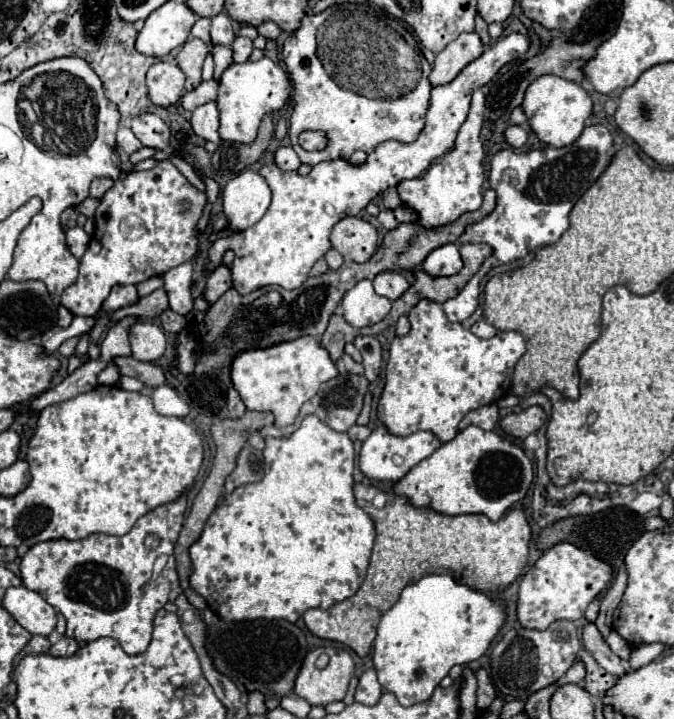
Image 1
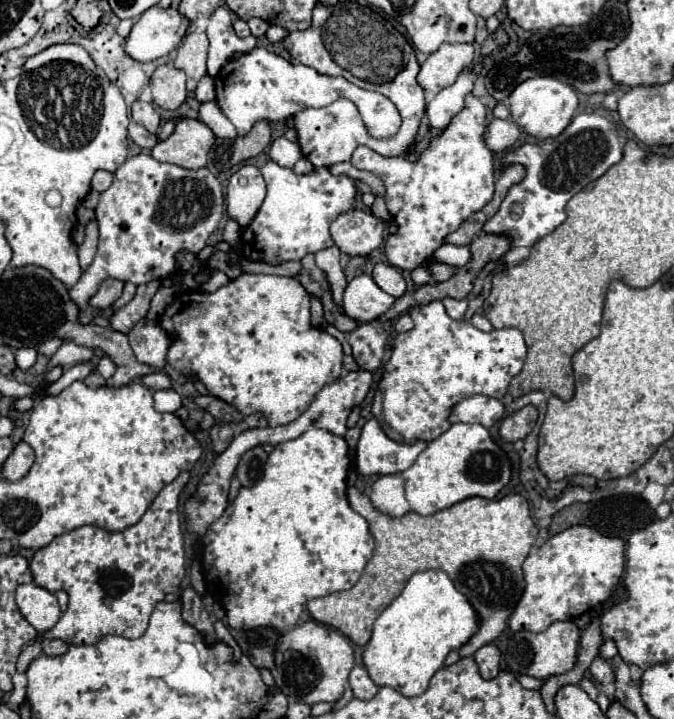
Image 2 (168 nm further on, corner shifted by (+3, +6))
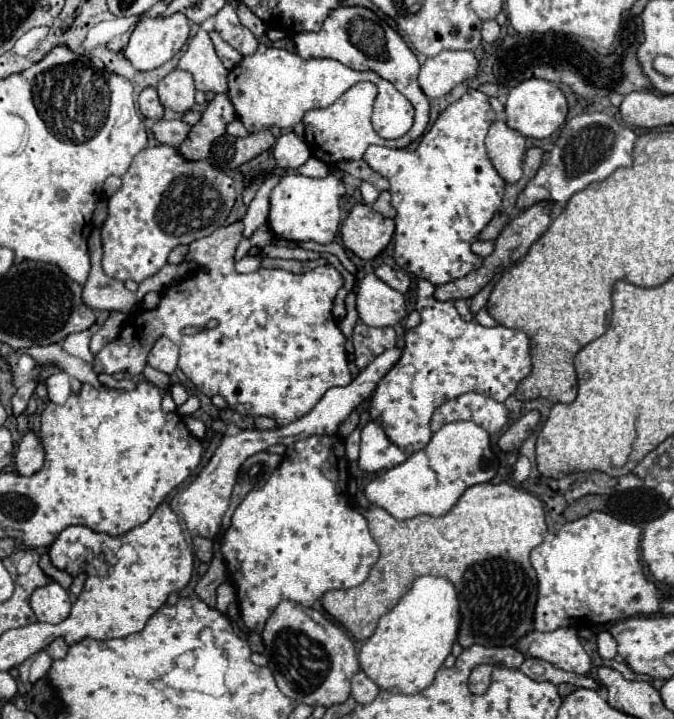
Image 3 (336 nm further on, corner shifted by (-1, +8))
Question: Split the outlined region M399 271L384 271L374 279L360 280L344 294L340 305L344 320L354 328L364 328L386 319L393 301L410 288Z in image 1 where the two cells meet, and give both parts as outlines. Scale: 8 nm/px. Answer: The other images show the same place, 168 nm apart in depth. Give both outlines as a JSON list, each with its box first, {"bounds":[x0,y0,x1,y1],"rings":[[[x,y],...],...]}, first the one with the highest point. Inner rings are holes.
[{"bounds":[372,271,410,301],"rings":[[[384,271],[372,279],[373,288],[379,296],[385,296],[394,301],[404,295],[410,284],[399,271]]]},{"bounds":[339,279,392,328],"rings":[[[364,279],[344,294],[339,310],[347,324],[364,328],[386,319],[392,304],[389,298],[376,294],[371,280]]]}]

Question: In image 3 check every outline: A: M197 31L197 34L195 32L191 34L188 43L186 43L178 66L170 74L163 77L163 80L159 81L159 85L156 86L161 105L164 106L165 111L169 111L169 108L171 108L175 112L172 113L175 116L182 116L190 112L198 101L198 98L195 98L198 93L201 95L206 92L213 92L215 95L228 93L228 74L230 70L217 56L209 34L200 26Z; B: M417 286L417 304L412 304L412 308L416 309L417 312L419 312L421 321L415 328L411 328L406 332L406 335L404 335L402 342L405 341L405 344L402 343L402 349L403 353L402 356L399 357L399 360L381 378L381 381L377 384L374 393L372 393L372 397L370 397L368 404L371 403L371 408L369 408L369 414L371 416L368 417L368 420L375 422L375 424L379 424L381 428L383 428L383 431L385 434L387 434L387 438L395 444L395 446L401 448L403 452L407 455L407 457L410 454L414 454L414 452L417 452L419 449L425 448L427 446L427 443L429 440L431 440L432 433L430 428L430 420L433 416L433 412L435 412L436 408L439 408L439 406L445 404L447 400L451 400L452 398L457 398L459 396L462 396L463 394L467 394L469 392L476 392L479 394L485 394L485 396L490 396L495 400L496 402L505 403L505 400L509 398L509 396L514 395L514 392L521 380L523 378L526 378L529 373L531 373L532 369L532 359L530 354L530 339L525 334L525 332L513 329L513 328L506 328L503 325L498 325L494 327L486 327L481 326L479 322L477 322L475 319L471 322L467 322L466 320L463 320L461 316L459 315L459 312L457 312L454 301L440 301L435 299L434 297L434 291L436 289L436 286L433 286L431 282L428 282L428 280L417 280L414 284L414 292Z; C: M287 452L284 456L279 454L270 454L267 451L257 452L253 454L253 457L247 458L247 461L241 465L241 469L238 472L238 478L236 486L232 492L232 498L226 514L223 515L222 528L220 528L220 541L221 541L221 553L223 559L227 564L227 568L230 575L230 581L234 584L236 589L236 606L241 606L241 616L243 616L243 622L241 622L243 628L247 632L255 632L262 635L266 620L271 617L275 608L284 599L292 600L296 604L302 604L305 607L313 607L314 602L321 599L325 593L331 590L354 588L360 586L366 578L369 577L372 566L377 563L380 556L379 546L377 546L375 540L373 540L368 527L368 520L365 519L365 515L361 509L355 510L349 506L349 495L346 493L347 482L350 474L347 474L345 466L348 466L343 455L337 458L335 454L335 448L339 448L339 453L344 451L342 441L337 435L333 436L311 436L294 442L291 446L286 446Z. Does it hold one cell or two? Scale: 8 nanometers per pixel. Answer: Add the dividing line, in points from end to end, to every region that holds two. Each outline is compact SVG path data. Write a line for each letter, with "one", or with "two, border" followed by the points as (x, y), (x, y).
A: two, border (175, 67), (185, 69), (192, 75), (193, 85), (197, 93)
B: one
C: two, border (284, 456), (264, 484), (252, 489), (239, 502), (228, 528), (220, 533)

